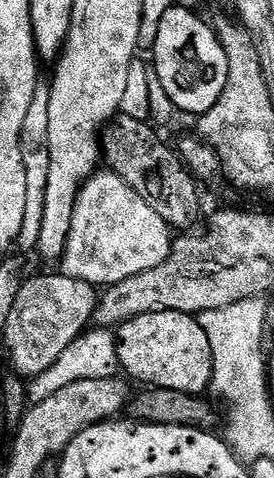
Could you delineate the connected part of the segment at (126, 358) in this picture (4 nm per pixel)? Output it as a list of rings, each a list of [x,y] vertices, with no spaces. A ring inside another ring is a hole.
[[[151,312],[147,316],[139,316],[135,320],[125,322],[122,326],[116,327],[115,337],[117,340],[117,360],[122,371],[126,370],[137,382],[145,382],[146,387],[159,390],[174,390],[184,394],[204,395],[210,389],[213,380],[213,361],[211,360],[211,343],[207,340],[207,332],[197,323],[196,317],[191,314],[180,314],[179,312]]]

